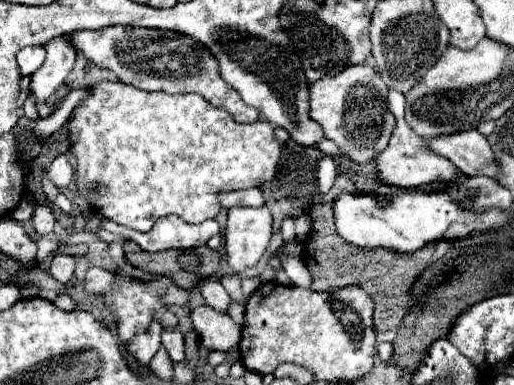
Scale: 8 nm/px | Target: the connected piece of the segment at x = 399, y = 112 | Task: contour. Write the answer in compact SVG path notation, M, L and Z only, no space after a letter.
M389 92L389 110L397 118L397 126L393 130L393 136L389 140L389 146L375 158L377 164L377 176L385 184L393 184L399 188L419 188L427 186L431 182L443 182L451 184L459 176L459 170L443 156L435 156L427 141L415 134L409 124L403 120L405 114L405 96L399 96L399 92Z

